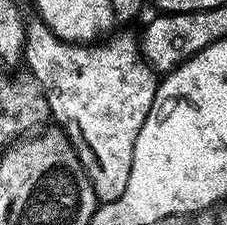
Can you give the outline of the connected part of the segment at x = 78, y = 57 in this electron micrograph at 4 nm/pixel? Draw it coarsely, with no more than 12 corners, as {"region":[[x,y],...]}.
{"region":[[43,21],[22,61],[92,181],[130,183],[157,74],[117,31],[72,45]]}

